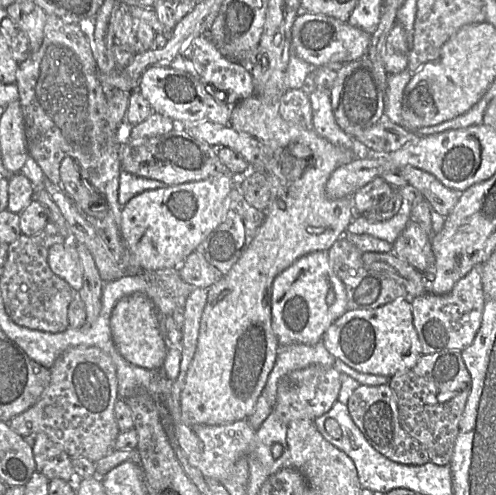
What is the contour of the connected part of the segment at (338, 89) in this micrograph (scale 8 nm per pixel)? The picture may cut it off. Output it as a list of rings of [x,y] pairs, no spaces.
[[[368,57],[344,63],[337,71],[337,77],[330,90],[331,106],[339,127],[355,138],[384,116],[384,91],[378,81]]]

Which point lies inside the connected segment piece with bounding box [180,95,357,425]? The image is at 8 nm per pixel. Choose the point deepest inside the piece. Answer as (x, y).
(237, 348)

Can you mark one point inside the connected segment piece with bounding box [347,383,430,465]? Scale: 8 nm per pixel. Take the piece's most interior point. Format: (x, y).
(374, 409)

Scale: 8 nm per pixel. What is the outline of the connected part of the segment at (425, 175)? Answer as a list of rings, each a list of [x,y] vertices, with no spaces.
[[[411,165],[400,169],[408,184],[414,186],[433,210],[447,217],[458,202],[462,192],[444,186],[434,175]]]

